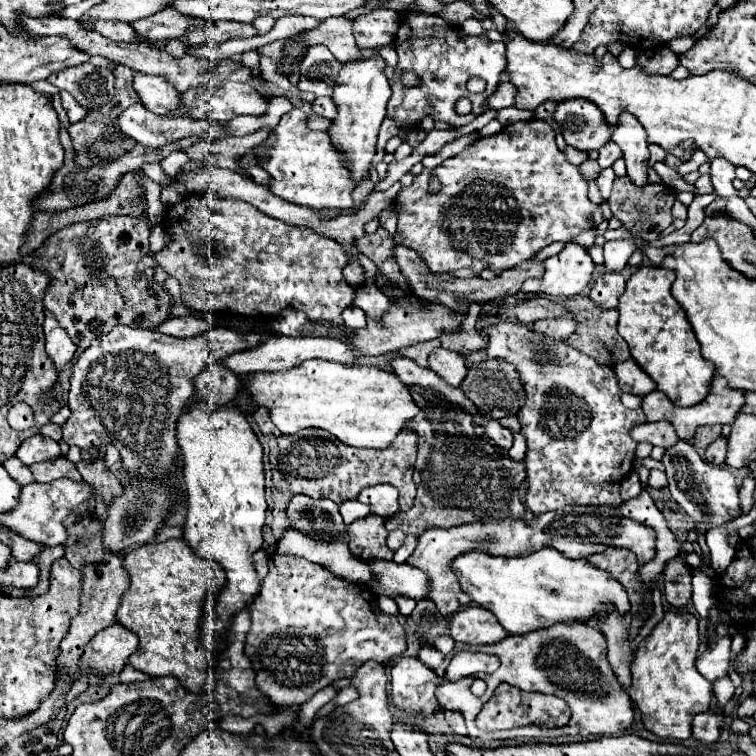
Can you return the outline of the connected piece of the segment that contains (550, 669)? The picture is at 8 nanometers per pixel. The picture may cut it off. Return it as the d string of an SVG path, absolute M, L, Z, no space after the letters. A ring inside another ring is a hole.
M555 623L551 627L543 627L539 631L529 631L523 635L507 635L497 643L491 645L467 645L467 643L455 643L457 651L479 651L479 653L493 653L501 659L501 667L495 673L477 673L463 677L459 681L447 681L445 671L455 655L455 649L445 655L445 661L441 667L435 669L435 673L443 679L441 685L437 687L435 695L439 703L445 707L445 697L447 697L447 709L460 710L464 714L465 724L471 736L475 736L477 730L475 718L483 705L492 697L495 689L503 682L515 687L521 687L523 691L539 691L539 693L549 693L557 695L567 701L571 709L571 719L565 727L537 727L537 725L527 725L527 727L517 727L503 731L503 739L533 739L533 741L543 741L551 737L561 737L561 735L573 735L577 739L593 739L593 737L603 737L603 735L619 735L625 729L633 725L635 719L635 705L629 697L629 693L623 689L619 679L615 679L615 671L611 669L607 655L603 651L605 647L605 637L601 635L599 629L589 627L587 623ZM475 677L485 679L487 691L485 695L475 697L469 687Z

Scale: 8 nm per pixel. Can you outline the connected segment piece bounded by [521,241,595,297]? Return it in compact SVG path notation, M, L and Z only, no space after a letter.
M567 243L561 253L543 261L545 275L541 279L529 279L523 283L525 293L547 293L555 297L579 295L591 281L595 269L585 247Z

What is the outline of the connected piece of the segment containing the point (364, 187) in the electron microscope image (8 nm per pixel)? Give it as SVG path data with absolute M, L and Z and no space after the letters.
M365 177L357 187L355 187L355 191L353 191L353 199L355 199L355 207L348 211L343 211L343 215L347 215L352 213L353 211L357 211L359 209L359 205L361 205L361 201L373 191L373 187L375 187L375 183L371 181L371 177Z

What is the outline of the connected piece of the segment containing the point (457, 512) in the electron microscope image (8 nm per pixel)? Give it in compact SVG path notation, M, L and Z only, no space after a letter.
M419 387L413 395L421 407L419 415L407 423L407 427L419 435L419 455L413 473L417 497L409 511L387 519L387 531L401 529L407 535L419 537L433 527L493 523L507 517L521 519L525 515L525 505L519 497L519 487L525 479L523 463L499 455L491 439L477 437L471 417L465 417L465 425L455 425L459 421L455 417L457 407L453 403L443 403L447 399L435 389Z

